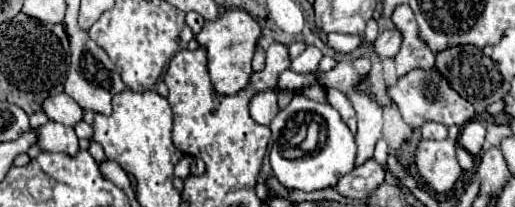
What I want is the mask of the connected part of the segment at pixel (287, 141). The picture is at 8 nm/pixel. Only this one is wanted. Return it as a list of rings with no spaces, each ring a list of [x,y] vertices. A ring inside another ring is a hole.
[[[296,93],[286,109],[282,109],[276,119],[272,121],[272,149],[270,149],[270,165],[274,177],[288,189],[300,191],[318,191],[328,189],[338,183],[338,179],[354,169],[356,159],[356,141],[350,129],[342,123],[338,111],[328,105],[320,103],[320,111],[316,109],[318,103]],[[310,123],[316,123],[320,129],[320,147],[316,153],[304,153],[300,143],[306,139]]]

